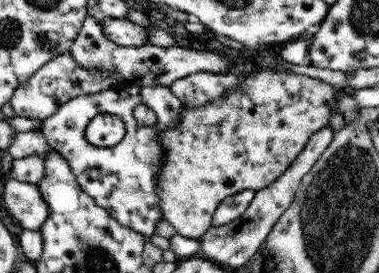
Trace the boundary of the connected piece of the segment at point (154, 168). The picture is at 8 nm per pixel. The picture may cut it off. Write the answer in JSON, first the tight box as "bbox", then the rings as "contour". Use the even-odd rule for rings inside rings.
{"bbox":[40,83,184,239],"contour":[[[126,83],[102,90],[96,94],[77,96],[64,102],[52,116],[43,120],[40,130],[52,148],[68,162],[78,184],[94,202],[106,209],[113,219],[131,228],[146,239],[156,235],[156,222],[162,220],[158,207],[156,182],[164,160],[164,149],[160,145],[160,130],[174,126],[184,112],[181,101],[169,86],[138,86]],[[140,104],[150,107],[156,113],[154,126],[142,125],[136,120],[135,108]],[[110,113],[119,116],[126,125],[124,138],[110,148],[98,148],[88,142],[84,135],[86,124],[96,114]]]}

